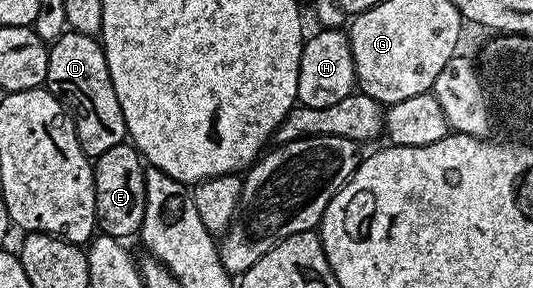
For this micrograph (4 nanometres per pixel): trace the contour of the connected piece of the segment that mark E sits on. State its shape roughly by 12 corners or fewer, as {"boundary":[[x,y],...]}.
{"boundary":[[131,143],[95,157],[96,227],[135,237],[145,161]]}

